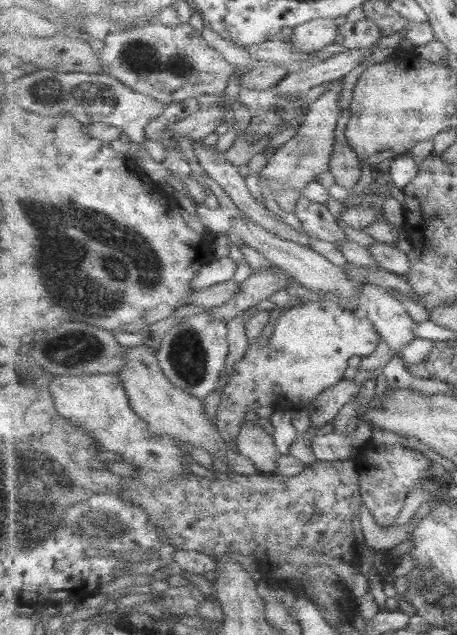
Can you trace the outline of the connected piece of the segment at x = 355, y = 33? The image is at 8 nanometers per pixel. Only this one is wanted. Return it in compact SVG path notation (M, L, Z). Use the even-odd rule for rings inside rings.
M367 17L356 22L344 23L339 28L339 34L336 45L343 49L371 48L383 35L377 22Z

